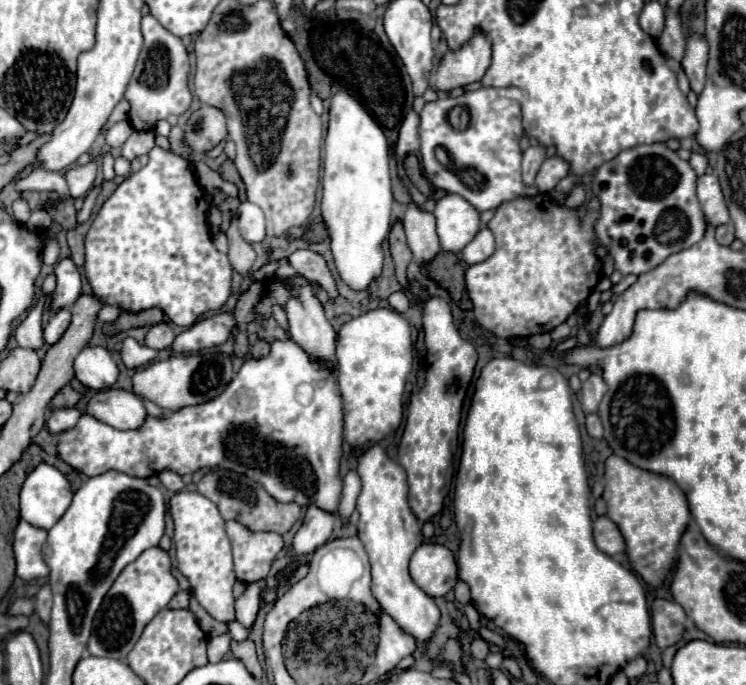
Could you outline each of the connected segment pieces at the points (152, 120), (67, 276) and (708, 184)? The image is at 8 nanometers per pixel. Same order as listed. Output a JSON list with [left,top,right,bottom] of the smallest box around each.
[[124,15,192,131],[50,257,82,311],[696,173,730,227]]

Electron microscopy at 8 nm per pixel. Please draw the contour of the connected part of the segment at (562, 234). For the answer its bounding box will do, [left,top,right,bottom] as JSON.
[466,193,600,337]

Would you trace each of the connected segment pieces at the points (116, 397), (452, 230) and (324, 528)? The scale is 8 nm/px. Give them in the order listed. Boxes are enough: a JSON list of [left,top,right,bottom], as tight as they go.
[[86,389,146,429],[434,195,480,251],[294,505,336,555]]

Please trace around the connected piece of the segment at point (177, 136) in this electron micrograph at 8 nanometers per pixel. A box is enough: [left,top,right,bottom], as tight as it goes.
[170,127,186,155]

